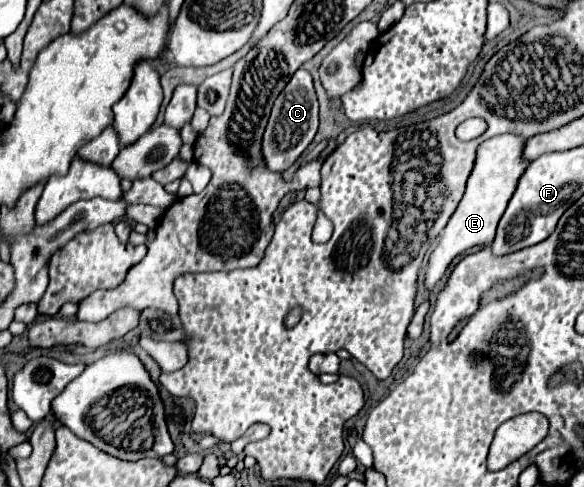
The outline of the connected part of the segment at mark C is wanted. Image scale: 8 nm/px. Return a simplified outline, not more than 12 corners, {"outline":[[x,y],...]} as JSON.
{"outline":[[300,68],[262,136],[264,166],[288,170],[318,130],[312,76]]}

